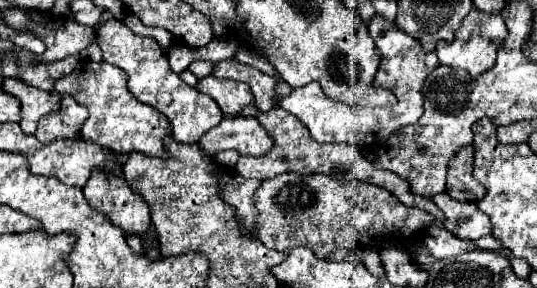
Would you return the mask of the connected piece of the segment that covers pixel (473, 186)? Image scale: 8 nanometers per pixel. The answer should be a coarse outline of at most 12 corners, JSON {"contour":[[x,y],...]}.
{"contour":[[472,146],[448,162],[446,192],[478,202],[486,188],[472,176]]}

